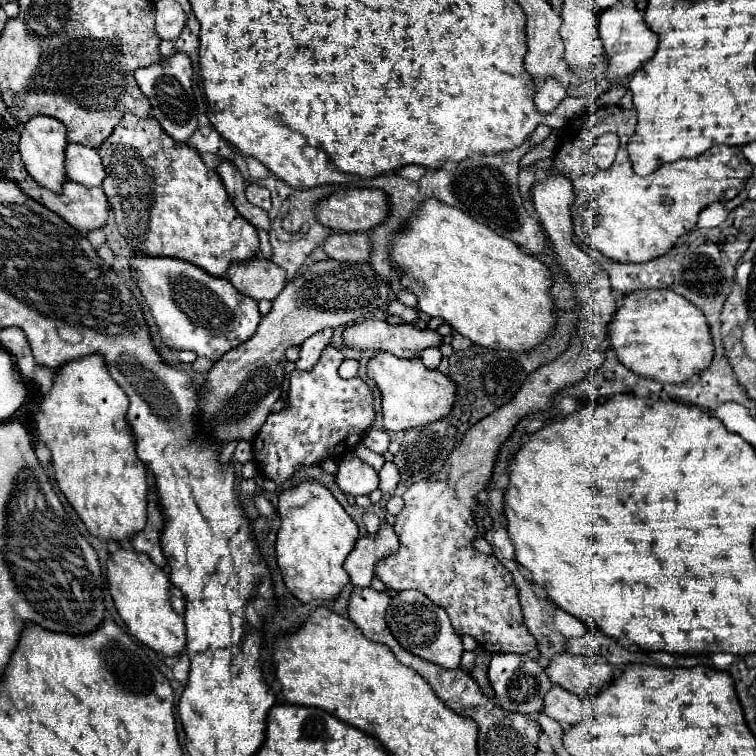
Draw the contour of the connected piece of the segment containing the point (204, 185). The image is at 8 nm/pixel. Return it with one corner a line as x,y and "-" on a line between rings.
131,113
123,115
111,137
97,151
107,167
107,179
101,187
109,197
119,233
135,249
135,253
143,253
147,257
183,259
213,277
223,277
233,261
247,261
249,257
255,257
259,249
257,229
237,213
219,175
201,161
197,151
171,139
155,117
139,119

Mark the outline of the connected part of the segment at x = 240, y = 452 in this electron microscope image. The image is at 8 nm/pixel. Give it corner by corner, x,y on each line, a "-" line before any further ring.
239,441
237,449
235,449
235,459
239,463
247,463
253,459
253,449
251,449
251,443
249,441

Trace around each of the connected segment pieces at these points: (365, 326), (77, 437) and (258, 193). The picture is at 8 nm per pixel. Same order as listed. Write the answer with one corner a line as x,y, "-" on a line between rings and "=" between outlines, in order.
369,319
361,325
353,325
345,331
345,343
357,351
389,351
397,357
419,357
423,349
439,347
443,337
439,339
437,331
417,329
413,325
389,325
387,321
=
87,355
71,361
55,375
53,389
43,397
37,411
37,431
53,455
55,479
61,493
67,497
87,531
101,541
127,541
135,531
141,531
147,521
147,469
135,453
135,439
125,421
129,399
123,389
111,379
107,365
99,355
=
247,185
245,187
245,197
251,205
257,205
261,207
263,211
269,211
271,209
271,197
269,197
269,191
265,187
259,187
259,185

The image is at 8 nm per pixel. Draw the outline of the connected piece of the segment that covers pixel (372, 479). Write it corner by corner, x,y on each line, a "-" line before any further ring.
347,455
339,463
337,485
341,487
343,493
349,495
369,495
371,491
377,489
379,477
377,471
363,463
357,455

